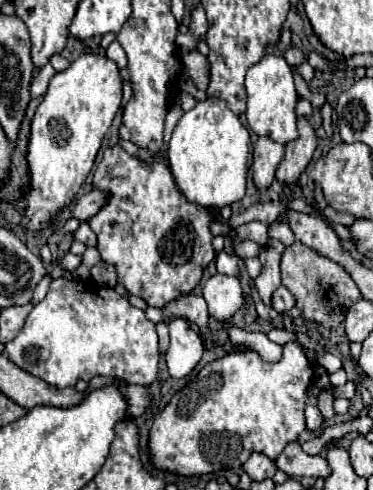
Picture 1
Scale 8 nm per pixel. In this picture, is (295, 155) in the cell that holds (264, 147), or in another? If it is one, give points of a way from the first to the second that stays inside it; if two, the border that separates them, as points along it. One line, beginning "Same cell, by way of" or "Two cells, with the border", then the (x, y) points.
Two cells, with the border (275, 180), (276, 169), (278, 168), (278, 165), (281, 163), (281, 160), (284, 158), (285, 155), (285, 146)

